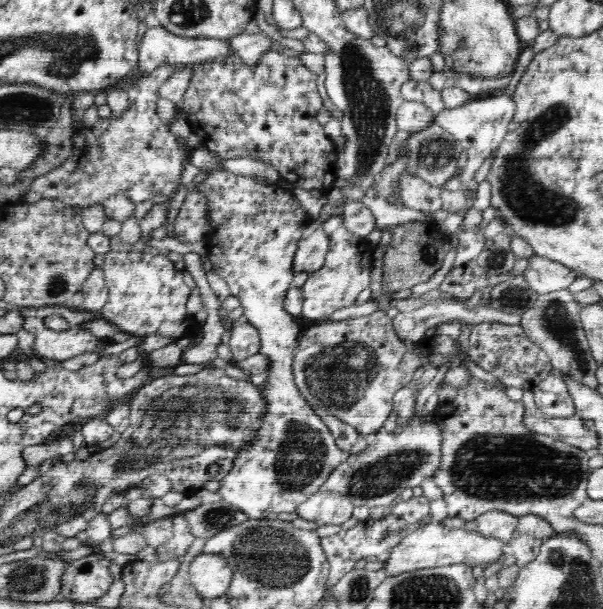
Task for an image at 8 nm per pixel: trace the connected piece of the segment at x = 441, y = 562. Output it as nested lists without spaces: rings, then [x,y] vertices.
[[[441,522],[425,524],[412,531],[406,538],[388,552],[383,564],[383,577],[396,576],[413,570],[465,564],[469,567],[481,566],[487,568],[493,562],[502,559],[502,541],[486,537],[478,531],[448,529]]]

